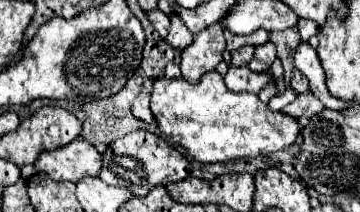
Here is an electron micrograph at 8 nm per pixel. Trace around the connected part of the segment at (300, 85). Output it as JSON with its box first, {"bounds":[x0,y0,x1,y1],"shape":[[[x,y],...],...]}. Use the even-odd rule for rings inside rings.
{"bounds":[290,70,310,94],"shape":[[[294,70],[294,72],[292,72],[290,86],[292,86],[298,94],[302,94],[302,92],[308,92],[308,90],[310,90],[310,88],[308,88],[308,78],[306,78],[306,76],[302,76],[302,74],[300,74],[300,70]]]}

